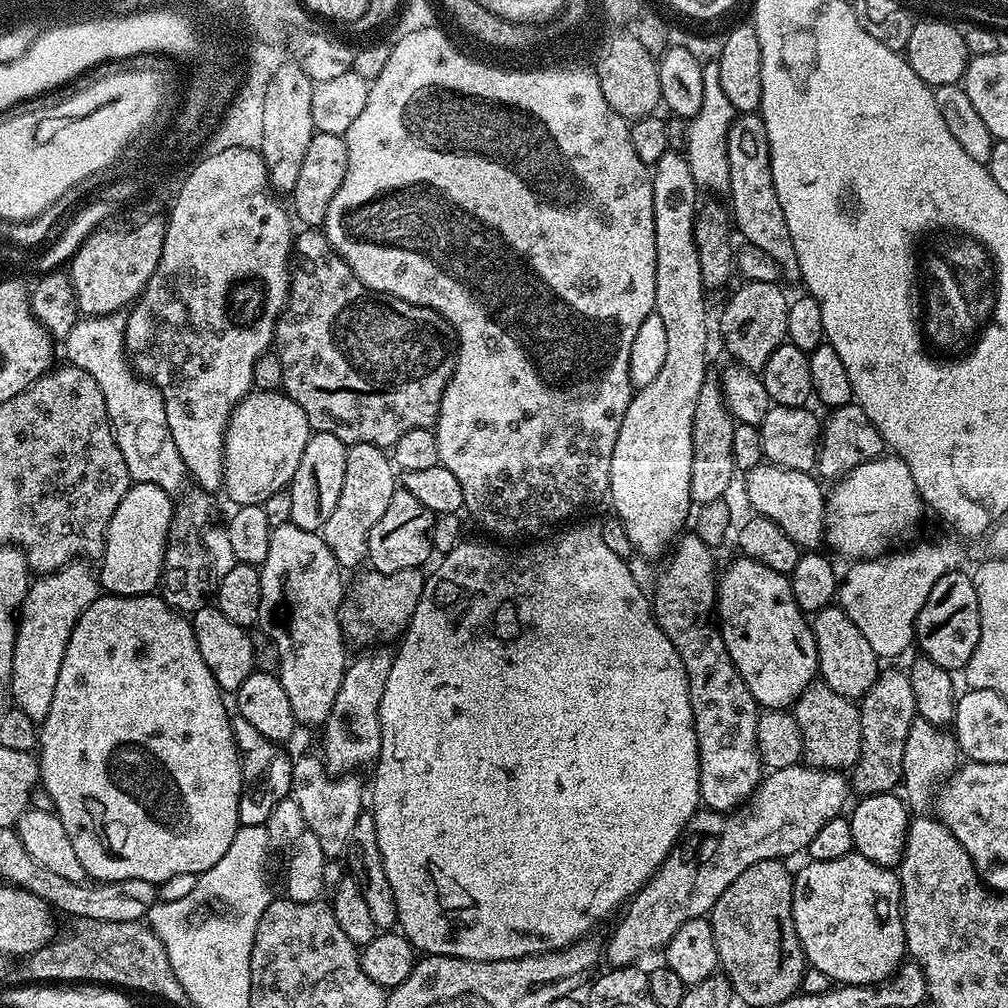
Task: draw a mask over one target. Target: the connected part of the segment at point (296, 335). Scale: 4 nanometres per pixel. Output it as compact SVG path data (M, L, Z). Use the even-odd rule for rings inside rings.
M305 227L297 231L294 236L294 255L290 261L290 283L288 286L288 303L284 306L284 313L280 321L276 323L276 339L274 341L274 353L281 360L283 391L302 410L308 419L308 427L312 432L325 432L334 434L346 445L373 444L379 448L388 450L393 444L406 434L406 430L418 430L419 428L432 428L438 418L438 410L442 402L442 394L446 390L448 380L452 377L452 371L456 365L456 332L434 310L426 306L418 306L406 302L402 298L387 296L385 292L371 292L350 270L350 266L330 246L330 242L324 237L320 228Z

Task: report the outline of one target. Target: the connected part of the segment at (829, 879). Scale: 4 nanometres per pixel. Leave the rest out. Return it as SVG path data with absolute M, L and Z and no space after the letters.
M853 850L847 856L834 858L833 860L812 860L799 873L795 873L792 882L792 917L794 918L794 930L800 939L800 945L804 951L805 961L811 967L822 970L837 985L842 984L880 984L896 974L896 969L906 960L906 945L904 943L904 909L900 903L900 877L891 868L883 868L870 858L861 856Z

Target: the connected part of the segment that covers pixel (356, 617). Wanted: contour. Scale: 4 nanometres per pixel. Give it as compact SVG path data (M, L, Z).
M420 568L394 570L394 574L382 574L375 570L367 571L361 571L359 573L361 576L353 584L351 581L350 587L347 589L344 604L340 607L340 627L344 629L344 635L349 641L357 640L360 644L368 644L364 646L372 646L377 642L388 642L384 640L390 639L395 632L396 635L403 633L422 598L426 576Z

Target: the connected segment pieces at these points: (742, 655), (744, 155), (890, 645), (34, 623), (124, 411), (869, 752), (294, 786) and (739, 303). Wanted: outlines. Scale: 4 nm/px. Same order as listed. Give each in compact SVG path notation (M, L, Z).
M736 558L724 573L719 573L715 611L726 650L757 705L764 710L795 705L817 679L820 663L812 625L796 604L791 579L783 572L770 570L770 566Z
M740 114L735 117L729 127L729 188L727 195L732 196L730 215L734 228L745 237L747 243L758 246L758 250L766 250L770 258L779 266L786 281L800 280L800 267L794 250L794 242L790 238L790 230L786 227L786 214L782 214L782 206L778 203L778 194L774 194L774 178L770 170L770 146L766 138L764 120L758 114Z
M932 540L929 544L920 544L917 548L908 548L905 552L892 552L873 556L866 560L853 563L848 573L843 573L838 584L838 604L844 613L862 630L862 638L870 642L877 658L884 656L900 656L908 647L913 647L916 639L916 619L926 606L926 598L930 598L930 590L948 572L957 571L964 560L964 548L956 540Z
M87 563L63 564L56 572L50 572L33 579L24 603L20 605L10 677L10 685L12 684L10 696L15 707L30 714L30 718L37 722L43 722L50 710L50 701L54 698L54 686L58 686L58 670L62 670L62 658L66 654L66 646L70 642L72 627L78 622L82 613L96 601L98 595L97 573L93 569L91 572L84 564Z
M120 314L77 319L70 334L62 341L62 348L68 355L67 363L86 370L86 374L90 374L94 382L98 382L98 390L102 390L102 398L106 398L106 410L112 423L112 433L118 442L118 450L122 450L129 481L153 484L170 494L180 494L185 491L184 480L189 479L188 470L182 462L182 454L178 454L178 446L174 446L174 438L166 422L166 406L162 394L154 384L149 384L147 380L137 376L128 362L128 353L124 351L124 321L125 317Z
M892 668L881 671L868 693L859 701L862 722L862 750L855 768L850 772L850 788L860 796L873 796L893 791L903 781L902 754L912 721L917 719L914 690L907 671Z
M319 755L300 756L290 764L290 796L301 807L307 831L321 840L325 857L340 858L345 855L350 830L366 804L366 792L360 789L359 775L344 774L337 778L324 767Z
M750 280L741 285L724 304L724 313L720 316L720 332L724 335L724 344L735 363L743 368L763 370L766 358L770 358L770 354L774 354L774 350L778 350L778 346L787 341L786 314L790 296L780 289L779 283Z

